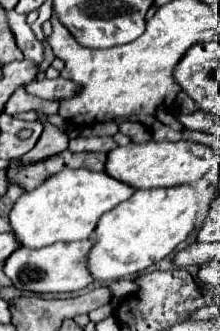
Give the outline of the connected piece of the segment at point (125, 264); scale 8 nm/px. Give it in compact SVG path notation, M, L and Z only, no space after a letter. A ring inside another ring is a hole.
M193 187L135 191L119 207L107 211L95 229L95 243L87 253L87 269L95 281L117 281L143 273L153 263L167 257L195 225L199 195Z

